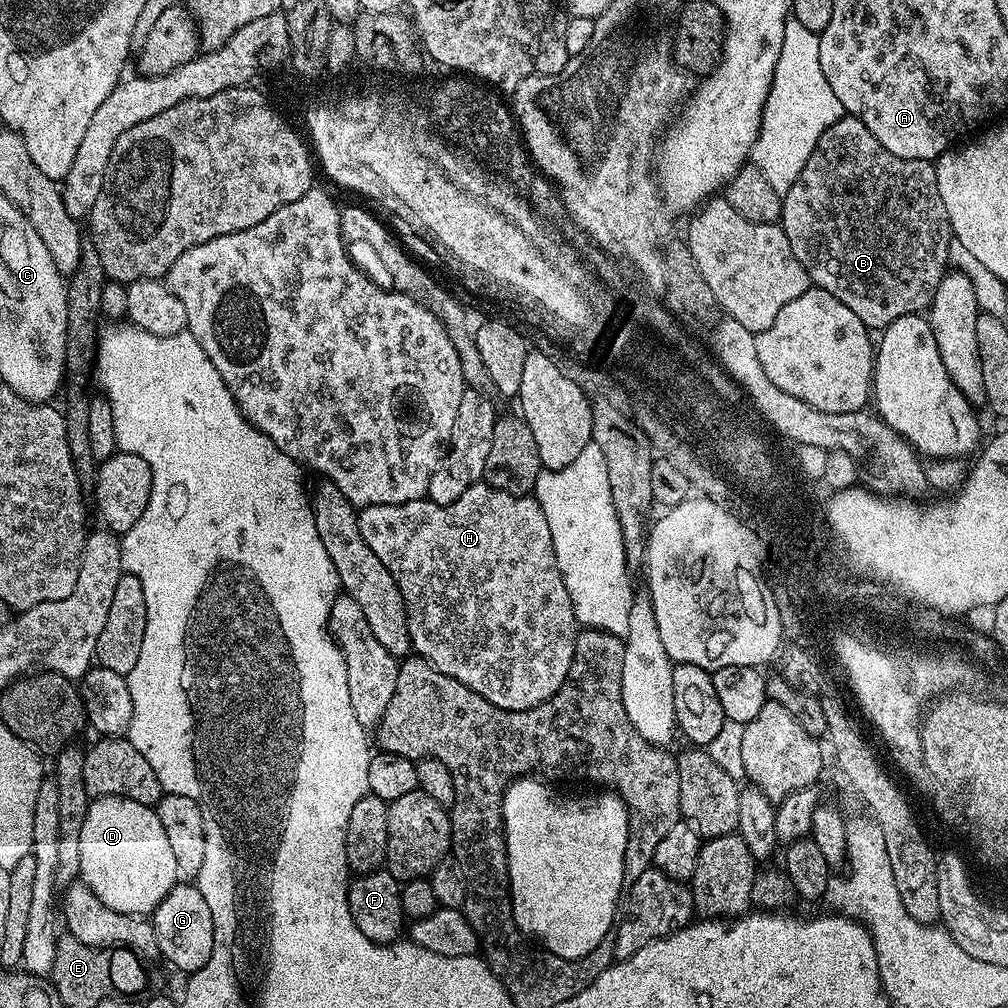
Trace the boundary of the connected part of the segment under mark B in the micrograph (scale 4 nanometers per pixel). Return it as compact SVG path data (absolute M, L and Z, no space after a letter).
M847 114L841 116L838 122L834 122L834 126L827 128L822 138L818 138L818 146L814 146L810 158L806 158L802 174L798 174L795 182L788 186L788 191L783 193L778 223L790 241L790 250L794 250L794 258L802 262L809 281L815 287L826 290L826 294L834 294L838 302L850 306L850 310L854 310L854 314L862 318L862 322L869 330L882 330L890 326L894 318L917 315L931 309L932 299L938 290L938 282L942 282L944 273L949 267L948 251L954 239L950 218L946 214L946 202L942 202L942 194L938 194L935 163L930 160L898 158L898 154L890 154L890 150L886 150L886 146L882 146L882 142L878 142L878 138L870 134L870 130L866 130L863 122Z

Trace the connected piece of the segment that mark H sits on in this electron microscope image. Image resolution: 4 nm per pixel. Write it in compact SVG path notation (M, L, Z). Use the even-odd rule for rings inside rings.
M481 482L481 483L478 483L478 484L475 484L475 485L474 485L474 486L470 486L470 487L469 487L469 488L468 488L468 493L467 493L467 494L466 494L466 495L464 495L464 496L463 496L463 497L462 497L462 498L454 498L454 502L450 502L450 503L449 503L449 504L436 504L436 503L434 503L434 501L433 501L433 500L429 500L429 499L427 499L427 498L421 498L421 499L418 499L418 500L411 500L411 501L410 501L410 502L406 502L406 503L405 503L405 504L365 504L365 505L363 505L363 507L361 507L361 508L360 508L360 509L359 509L359 512L358 512L358 513L359 513L359 524L360 524L360 530L361 530L361 534L362 534L362 538L364 538L364 539L365 539L365 542L366 542L366 545L367 545L367 546L370 546L370 548L371 548L371 550L374 550L374 552L375 552L375 553L376 553L376 555L377 555L377 556L378 556L378 558L380 558L380 559L381 559L381 560L382 560L382 563L383 563L383 565L384 565L384 566L386 566L386 569L387 569L387 570L388 570L388 571L389 571L389 572L390 572L390 574L392 574L392 575L393 575L393 578L394 578L394 582L396 582L396 583L397 583L397 586L398 586L398 588L399 588L399 589L400 589L400 590L401 590L401 594L402 594L402 598L403 598L403 599L404 599L404 600L405 600L405 608L406 608L406 610L407 610L407 611L408 611L408 628L409 628L409 638L410 638L410 639L411 639L411 640L412 640L412 646L411 646L411 651L412 651L412 652L413 652L413 653L415 653L415 655L417 655L417 656L420 656L420 657L421 657L421 658L423 658L423 659L424 659L424 660L426 660L426 661L428 661L428 663L429 663L429 664L432 664L432 665L434 665L434 667L436 667L436 668L437 668L437 669L438 669L438 670L439 670L439 672L441 672L441 673L442 673L442 674L446 674L446 675L447 675L447 676L449 676L449 677L450 677L450 678L454 678L454 679L455 679L455 680L457 680L457 681L458 681L458 682L462 682L462 686L470 686L470 690L474 690L474 694L482 694L482 698L486 698L486 702L490 702L490 703L491 703L491 704L493 704L493 705L494 705L494 706L498 706L498 707L499 707L499 708L501 708L501 709L502 709L502 710L510 710L510 711L511 711L511 712L514 712L514 711L516 711L516 709L517 709L517 707L519 707L519 708L521 708L521 709L522 709L522 710L530 710L530 709L531 709L531 708L533 708L533 707L534 707L534 706L538 706L538 705L539 705L539 704L541 704L541 703L542 703L542 702L546 702L546 701L547 701L547 700L548 700L548 698L549 698L549 693L554 693L554 692L557 692L557 690L559 690L559 689L560 689L560 684L561 684L561 683L562 683L562 682L566 682L566 674L567 674L567 673L568 673L568 671L569 671L569 670L570 670L570 666L571 666L571 665L572 665L572 662L571 662L571 660L572 660L572 659L573 659L573 658L574 658L574 646L575 646L575 645L576 645L576 633L577 633L577 631L578 631L578 625L577 625L577 622L576 622L576 615L575 615L575 614L574 614L574 606L573 606L573 605L572 605L572 603L571 603L571 602L570 602L570 594L569 594L569 593L568 593L568 591L567 591L567 590L566 590L566 582L562 582L562 574L561 574L561 573L560 573L560 571L559 571L559 570L558 570L558 562L557 562L557 561L556 561L556 555L555 555L555 554L554 554L554 538L550 538L550 537L549 537L549 536L548 536L548 535L549 535L549 534L550 534L550 522L546 522L546 514L542 514L542 506L541 506L541 505L540 505L540 504L539 504L539 502L538 502L538 501L536 501L536 497L535 497L535 495L532 495L532 494L529 494L529 495L527 495L527 496L515 496L515 495L514 495L514 494L506 494L506 490L498 490L498 489L497 489L497 488L495 488L495 487L494 487L494 486L490 486L490 485L489 485L489 484L487 484L487 483L486 483L486 482ZM492 672L508 672L508 676L509 676L509 678L510 678L510 679L512 679L512 680L520 680L520 679L521 679L521 680L520 680L520 701L516 701L516 684L515 684L515 682L514 682L514 681L512 681L512 680L492 680ZM535 676L537 676L537 678L538 678L538 679L540 679L540 684L541 684L541 686L542 686L542 687L544 687L544 688L548 688L548 689L547 689L547 691L548 691L548 692L549 692L549 693L548 693L548 692L547 692L547 691L545 691L545 692L543 692L543 690L542 690L542 689L540 689L540 688L539 688L539 686L538 686L538 685L536 685L536 680L535 680Z

